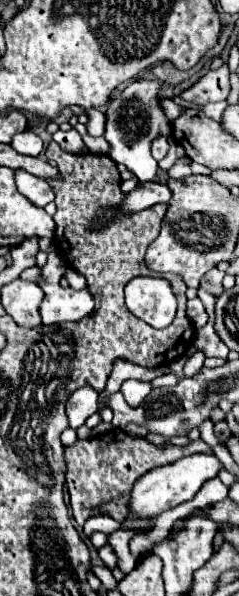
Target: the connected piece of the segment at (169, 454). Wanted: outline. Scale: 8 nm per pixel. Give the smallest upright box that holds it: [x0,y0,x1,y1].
[66,429,212,525]

